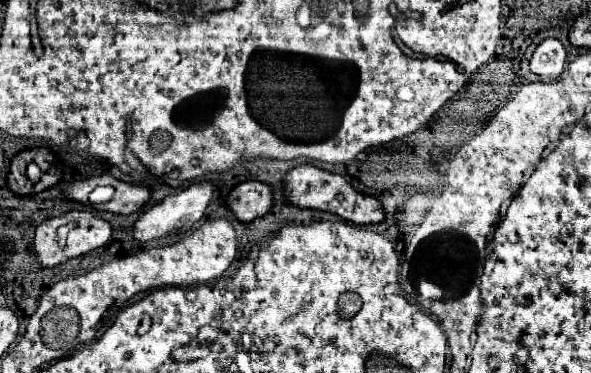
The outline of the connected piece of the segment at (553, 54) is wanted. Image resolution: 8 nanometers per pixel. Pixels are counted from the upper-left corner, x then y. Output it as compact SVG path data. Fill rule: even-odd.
M546 38L542 44L532 54L530 60L530 70L538 76L546 78L560 78L562 70L566 66L566 50L560 40L556 38Z

